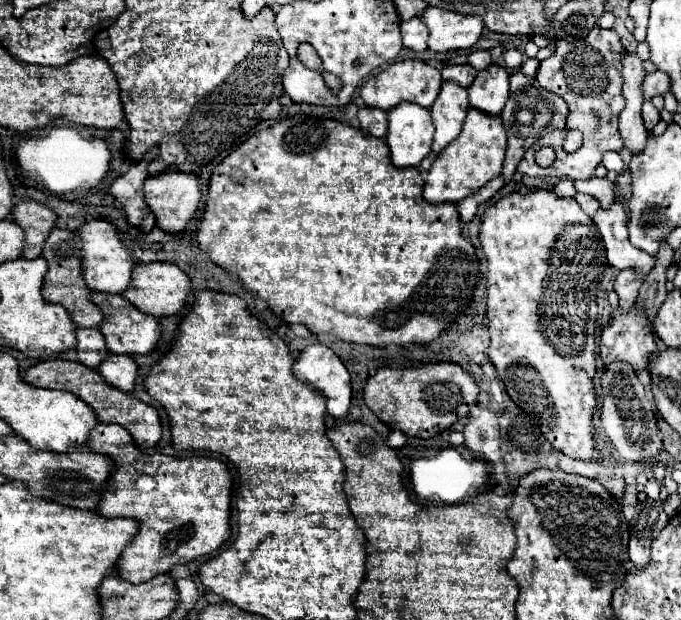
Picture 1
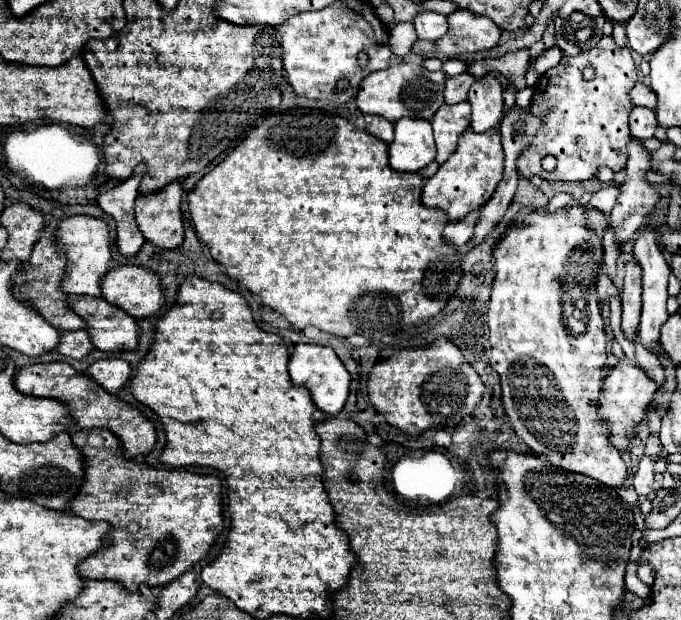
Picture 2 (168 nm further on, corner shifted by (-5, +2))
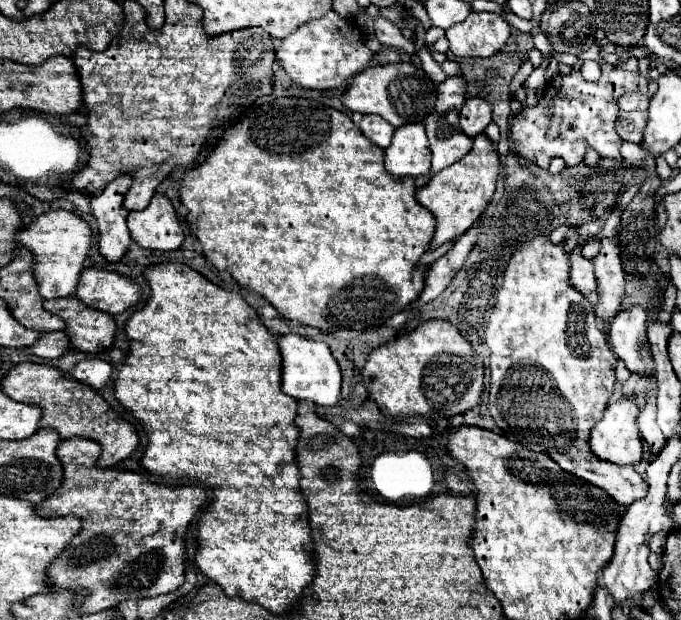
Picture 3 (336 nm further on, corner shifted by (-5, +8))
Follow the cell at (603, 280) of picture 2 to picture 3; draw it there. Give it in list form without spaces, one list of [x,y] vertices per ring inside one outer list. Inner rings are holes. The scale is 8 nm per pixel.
[[[578,250],[572,252],[572,274],[570,274],[570,284],[578,292],[582,292],[592,304],[598,304],[598,294],[596,294],[596,276],[594,276],[594,264],[592,260],[586,260],[578,256]]]

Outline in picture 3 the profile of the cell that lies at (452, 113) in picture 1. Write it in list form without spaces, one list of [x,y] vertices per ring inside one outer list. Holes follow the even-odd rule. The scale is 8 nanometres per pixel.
[[[430,114],[424,122],[426,136],[430,142],[432,152],[432,172],[440,172],[446,166],[458,162],[472,150],[474,140],[460,132],[458,128],[458,114]]]

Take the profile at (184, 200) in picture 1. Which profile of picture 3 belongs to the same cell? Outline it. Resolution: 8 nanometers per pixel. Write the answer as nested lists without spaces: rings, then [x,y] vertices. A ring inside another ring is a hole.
[[[156,194],[142,212],[128,212],[128,230],[136,244],[150,250],[178,250],[184,242],[178,216],[164,194]]]

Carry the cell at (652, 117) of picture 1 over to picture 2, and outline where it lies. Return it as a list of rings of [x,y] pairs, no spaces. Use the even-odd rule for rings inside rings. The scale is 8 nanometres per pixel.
[[[636,106],[630,112],[630,134],[646,140],[650,136],[654,136],[658,122],[654,122],[654,110],[646,108],[646,106]]]

